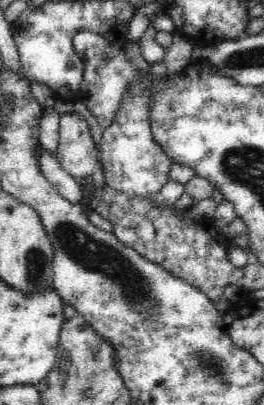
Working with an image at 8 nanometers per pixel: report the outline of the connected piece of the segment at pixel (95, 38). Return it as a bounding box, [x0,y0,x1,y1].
[73,31,135,129]

